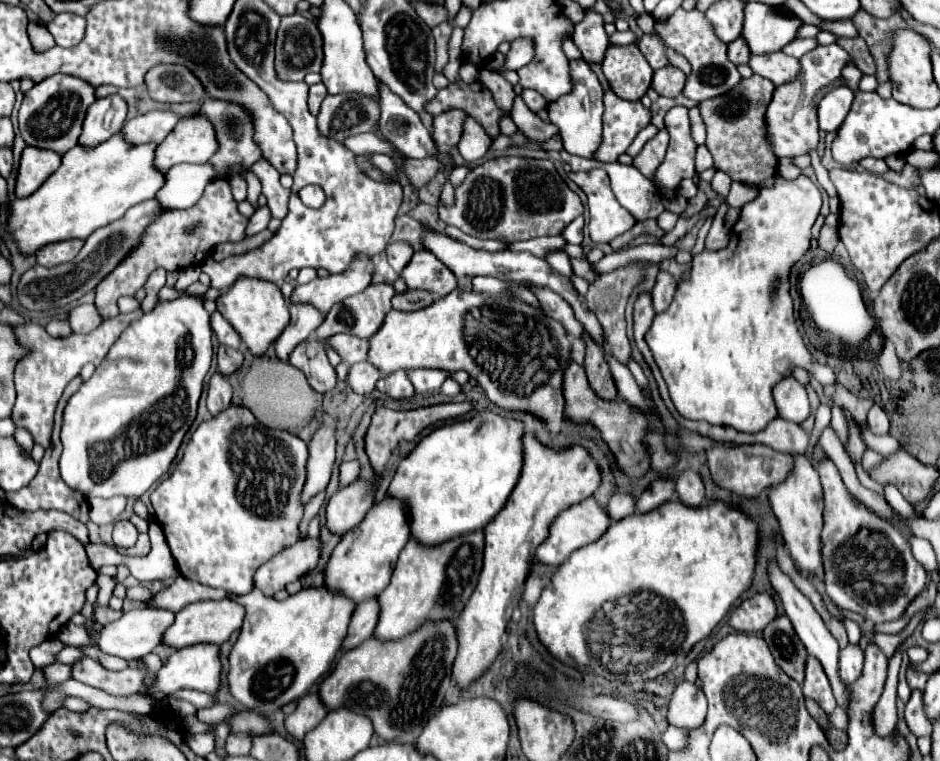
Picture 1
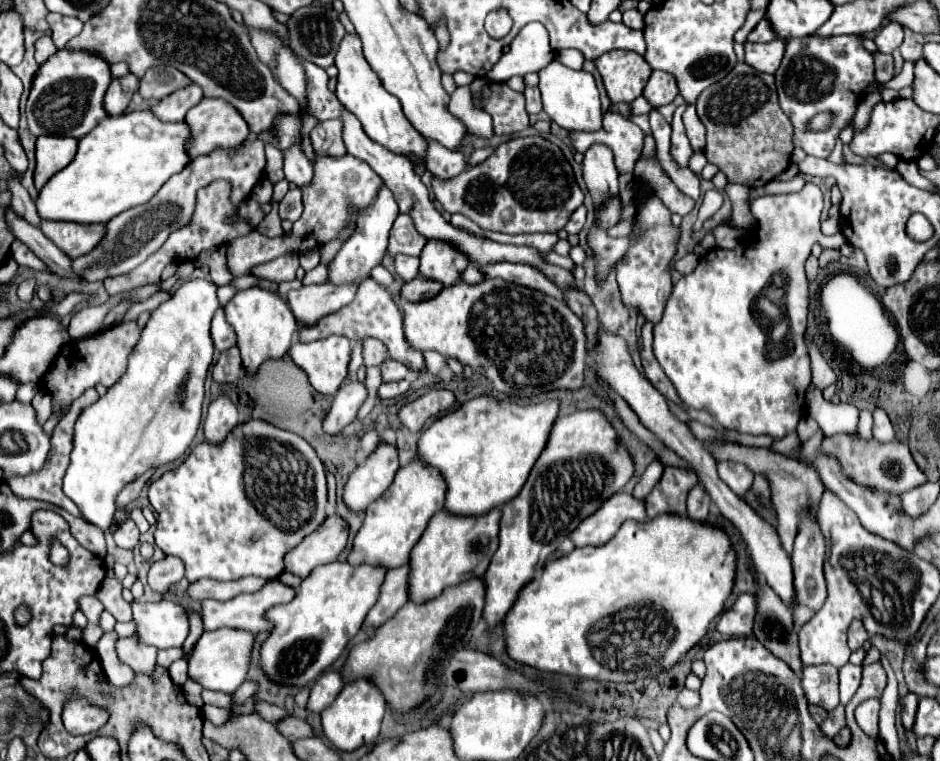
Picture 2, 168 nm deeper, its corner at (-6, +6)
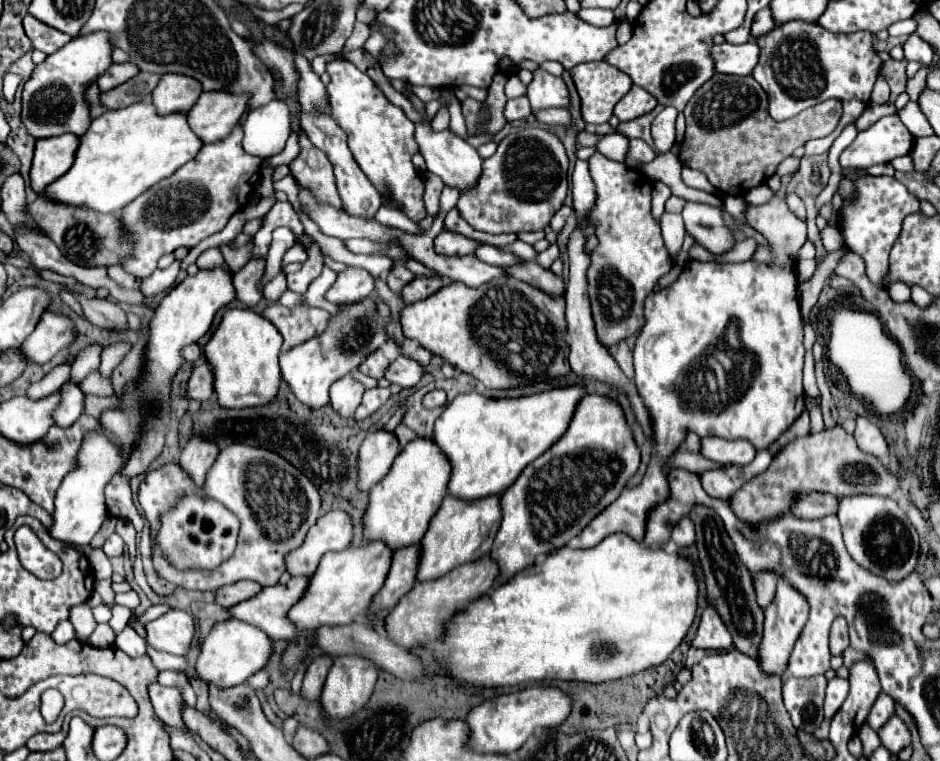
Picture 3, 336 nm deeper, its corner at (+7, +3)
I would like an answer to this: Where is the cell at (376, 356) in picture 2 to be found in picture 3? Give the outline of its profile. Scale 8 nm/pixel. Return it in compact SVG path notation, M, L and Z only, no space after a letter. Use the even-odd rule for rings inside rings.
M375 351L375 353L371 353L371 355L363 361L363 365L359 367L359 371L361 371L363 375L367 375L367 377L383 379L387 367L389 367L389 359L387 359L381 351Z

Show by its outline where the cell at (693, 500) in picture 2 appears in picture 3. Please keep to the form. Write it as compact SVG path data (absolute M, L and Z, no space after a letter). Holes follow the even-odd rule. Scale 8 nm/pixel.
M685 517L683 521L679 521L679 525L673 529L673 543L677 547L691 547L695 543L695 527L693 521L689 517Z

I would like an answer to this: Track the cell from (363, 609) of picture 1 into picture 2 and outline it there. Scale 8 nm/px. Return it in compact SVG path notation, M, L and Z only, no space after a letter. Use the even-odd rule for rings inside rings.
M400 566L396 570L386 572L386 578L380 586L380 596L376 604L370 608L370 614L362 624L362 632L378 628L408 602L406 586L408 586L408 566Z

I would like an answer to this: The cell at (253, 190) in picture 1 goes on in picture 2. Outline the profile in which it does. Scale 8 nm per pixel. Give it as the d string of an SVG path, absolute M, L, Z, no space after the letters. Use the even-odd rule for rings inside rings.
M266 144L266 168L264 168L266 178L276 184L280 180L284 180L284 172L282 172L282 154L280 150L276 150L274 146Z

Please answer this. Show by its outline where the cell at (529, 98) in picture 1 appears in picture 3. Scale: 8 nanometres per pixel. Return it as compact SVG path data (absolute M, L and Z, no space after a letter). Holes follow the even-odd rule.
M517 97L517 99L509 99L505 109L503 109L503 115L505 119L511 123L511 121L521 121L525 119L527 115L531 113L531 107L529 107L529 101L527 97Z

